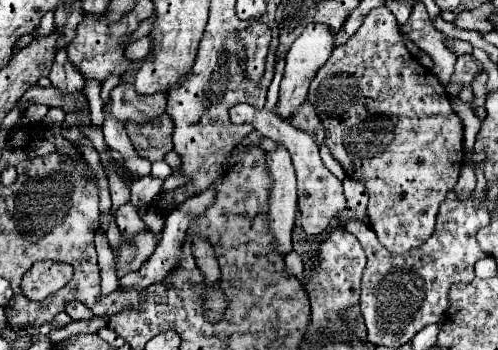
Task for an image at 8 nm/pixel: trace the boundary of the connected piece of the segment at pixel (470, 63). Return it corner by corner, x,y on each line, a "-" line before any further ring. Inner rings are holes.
473,54
459,56
451,82
445,86
445,90
451,96
457,96
463,88
471,88
471,82
479,76
479,70
481,70
481,64
479,64
479,60
475,60

